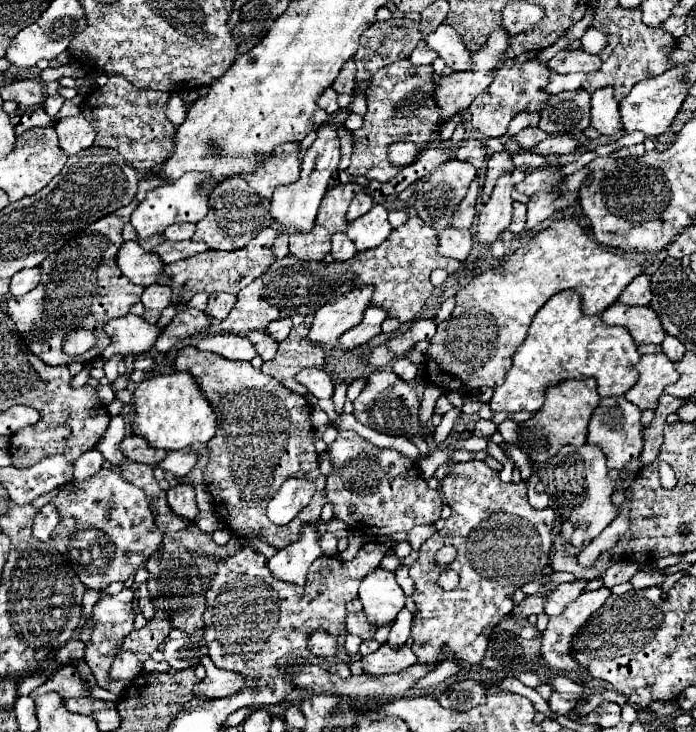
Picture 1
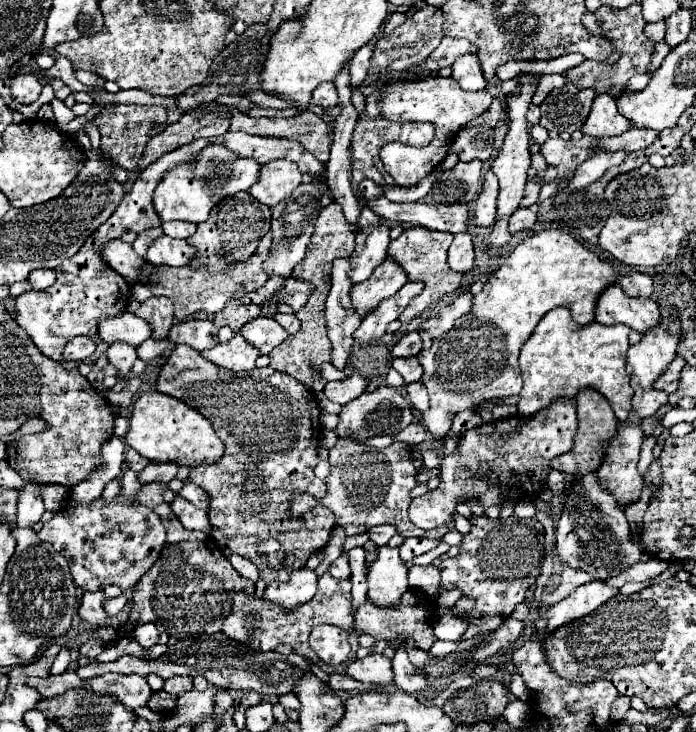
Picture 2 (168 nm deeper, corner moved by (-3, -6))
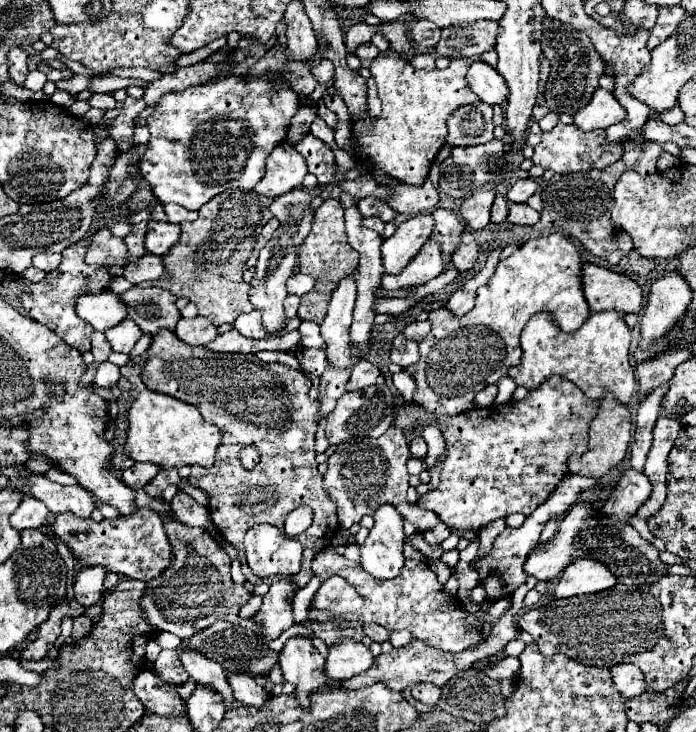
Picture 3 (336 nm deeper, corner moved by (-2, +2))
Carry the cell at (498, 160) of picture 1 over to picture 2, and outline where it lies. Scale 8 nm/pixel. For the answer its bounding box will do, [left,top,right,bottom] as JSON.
[472,170,498,227]

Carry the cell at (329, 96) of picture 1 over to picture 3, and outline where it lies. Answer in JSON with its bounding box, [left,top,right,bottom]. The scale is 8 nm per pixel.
[311,61,333,83]

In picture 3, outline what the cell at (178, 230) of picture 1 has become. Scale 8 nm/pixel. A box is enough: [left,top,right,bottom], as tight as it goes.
[165,203,197,225]

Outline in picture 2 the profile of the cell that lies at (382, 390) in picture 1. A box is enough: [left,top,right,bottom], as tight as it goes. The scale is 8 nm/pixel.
[334,387,412,441]

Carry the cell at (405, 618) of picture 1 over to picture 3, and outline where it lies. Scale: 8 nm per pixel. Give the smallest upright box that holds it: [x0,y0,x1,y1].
[411,683,439,705]

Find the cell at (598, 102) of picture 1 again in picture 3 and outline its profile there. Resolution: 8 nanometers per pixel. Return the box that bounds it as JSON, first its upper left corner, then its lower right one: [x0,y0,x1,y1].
[575,89,625,131]

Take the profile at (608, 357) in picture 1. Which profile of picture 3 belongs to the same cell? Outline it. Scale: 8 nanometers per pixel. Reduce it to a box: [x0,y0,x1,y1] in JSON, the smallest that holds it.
[509,311,637,405]

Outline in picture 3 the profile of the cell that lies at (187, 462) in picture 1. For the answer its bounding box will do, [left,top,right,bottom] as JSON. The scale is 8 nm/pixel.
[121,463,161,489]

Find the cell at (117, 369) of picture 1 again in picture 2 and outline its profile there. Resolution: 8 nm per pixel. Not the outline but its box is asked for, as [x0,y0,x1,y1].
[106,343,138,377]

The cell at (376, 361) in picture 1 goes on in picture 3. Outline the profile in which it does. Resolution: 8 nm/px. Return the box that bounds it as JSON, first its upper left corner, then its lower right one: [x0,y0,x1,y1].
[403,321,431,343]

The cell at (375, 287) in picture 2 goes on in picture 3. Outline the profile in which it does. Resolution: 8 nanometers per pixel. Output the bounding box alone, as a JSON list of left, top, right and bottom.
[381,215,431,275]

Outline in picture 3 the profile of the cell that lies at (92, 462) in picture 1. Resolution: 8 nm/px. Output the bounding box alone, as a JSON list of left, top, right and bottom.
[15,465,93,517]

